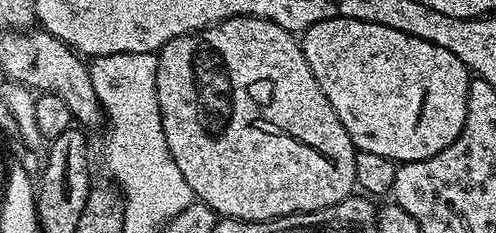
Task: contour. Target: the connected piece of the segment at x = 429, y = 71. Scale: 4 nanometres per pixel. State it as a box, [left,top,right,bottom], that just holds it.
[299,19,471,165]

